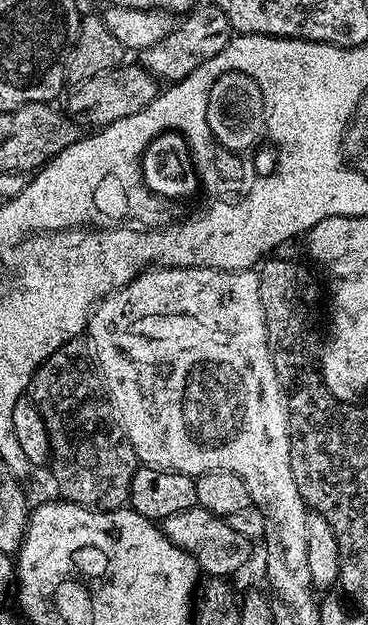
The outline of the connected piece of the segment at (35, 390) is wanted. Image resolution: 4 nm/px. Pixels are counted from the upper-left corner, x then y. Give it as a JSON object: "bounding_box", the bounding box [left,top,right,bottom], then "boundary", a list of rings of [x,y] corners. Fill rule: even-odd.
{"bounding_box":[28,336,137,510],"boundary":[[[88,336],[64,342],[50,358],[33,373],[28,393],[39,408],[49,433],[49,453],[53,466],[53,482],[62,499],[86,506],[89,510],[119,510],[128,503],[131,480],[137,467],[137,453],[125,436],[99,377],[97,350]]]}

